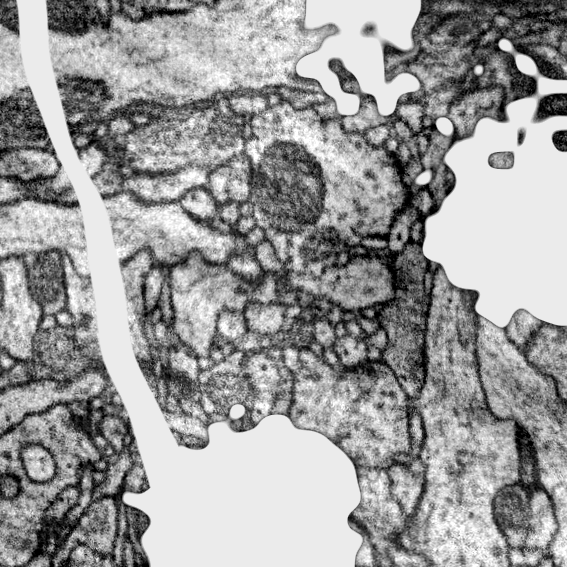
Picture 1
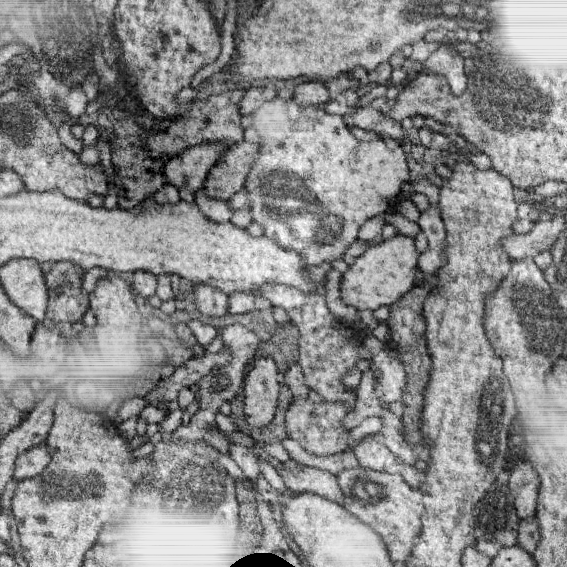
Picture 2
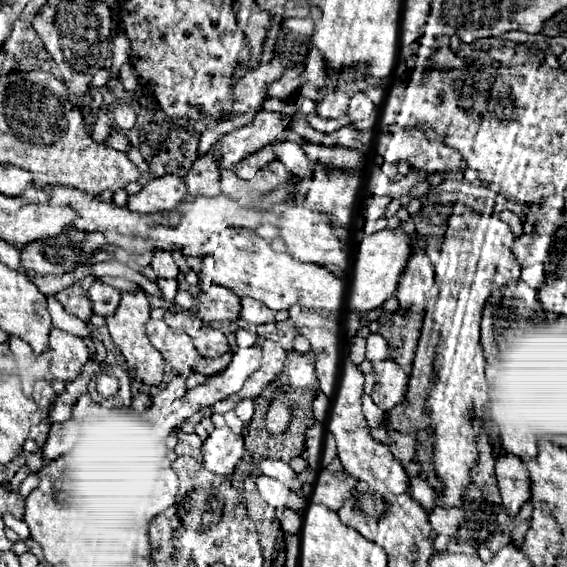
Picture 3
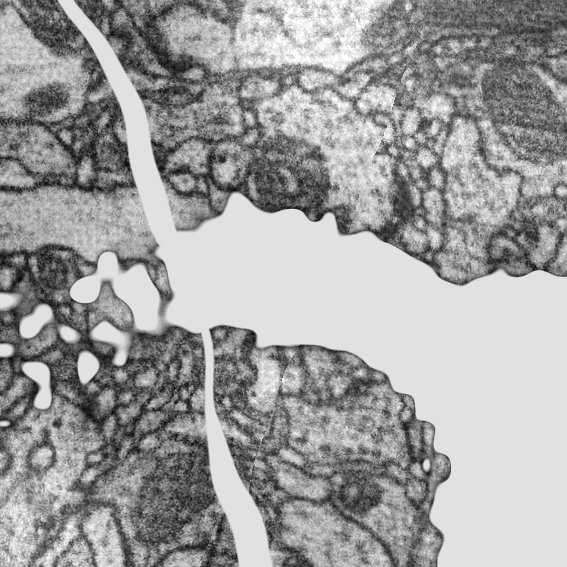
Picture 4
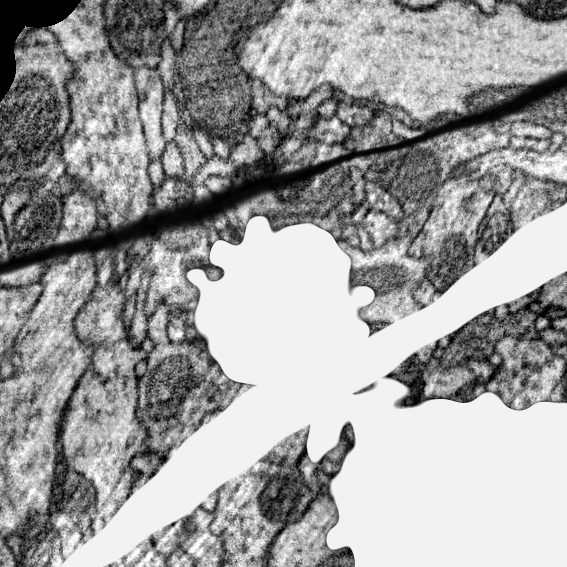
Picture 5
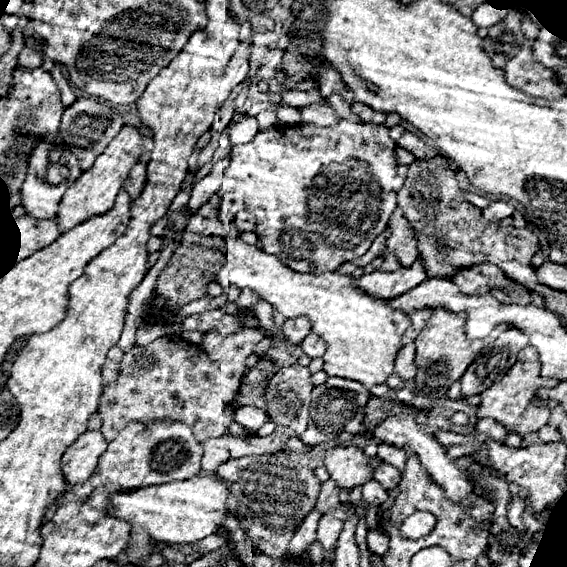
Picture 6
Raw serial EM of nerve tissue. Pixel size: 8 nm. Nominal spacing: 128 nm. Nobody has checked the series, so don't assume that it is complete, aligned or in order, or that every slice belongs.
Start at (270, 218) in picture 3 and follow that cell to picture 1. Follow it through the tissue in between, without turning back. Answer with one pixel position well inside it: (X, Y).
(229, 214)

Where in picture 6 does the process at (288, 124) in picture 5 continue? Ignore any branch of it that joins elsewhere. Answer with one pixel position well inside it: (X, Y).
(344, 111)

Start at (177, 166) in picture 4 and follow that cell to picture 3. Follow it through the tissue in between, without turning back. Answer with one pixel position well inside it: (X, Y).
(240, 143)

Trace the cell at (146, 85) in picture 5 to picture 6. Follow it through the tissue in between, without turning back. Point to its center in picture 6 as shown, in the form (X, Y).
(238, 68)

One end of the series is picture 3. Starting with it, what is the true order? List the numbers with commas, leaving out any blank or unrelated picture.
3, 2, 4, 1, 6, 5

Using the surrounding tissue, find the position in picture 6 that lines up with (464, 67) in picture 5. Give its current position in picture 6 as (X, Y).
(544, 155)

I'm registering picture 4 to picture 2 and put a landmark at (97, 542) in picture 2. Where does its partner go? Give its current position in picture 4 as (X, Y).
(71, 539)

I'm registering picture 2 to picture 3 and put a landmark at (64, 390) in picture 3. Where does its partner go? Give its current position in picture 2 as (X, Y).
(49, 401)

